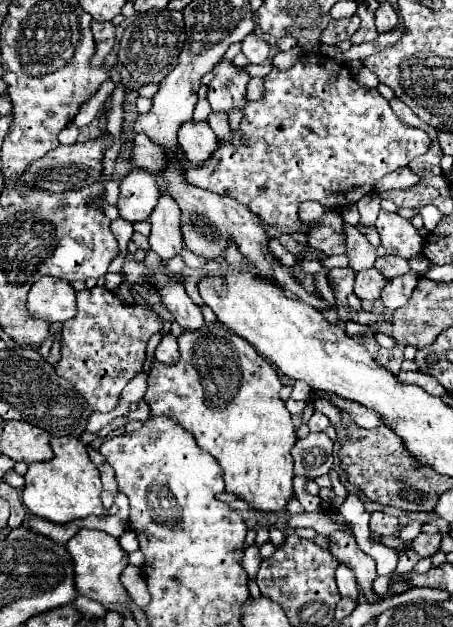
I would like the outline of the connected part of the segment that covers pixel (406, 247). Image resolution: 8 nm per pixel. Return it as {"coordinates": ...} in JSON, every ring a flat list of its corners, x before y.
{"coordinates":[[380,210,376,220,376,230,380,234,382,246,392,256,412,258,412,256,418,256,422,250,424,238,418,234,418,230,412,226,410,220,394,212]]}

